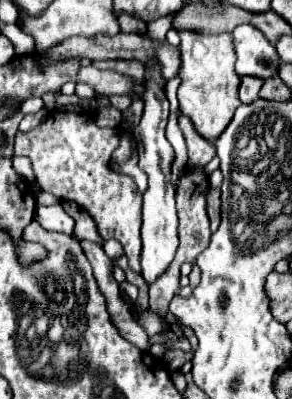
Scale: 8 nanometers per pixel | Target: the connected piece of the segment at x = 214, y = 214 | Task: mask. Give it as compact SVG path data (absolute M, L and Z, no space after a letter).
M218 188L208 190L208 218L210 218L210 230L216 232L220 224L220 190Z

